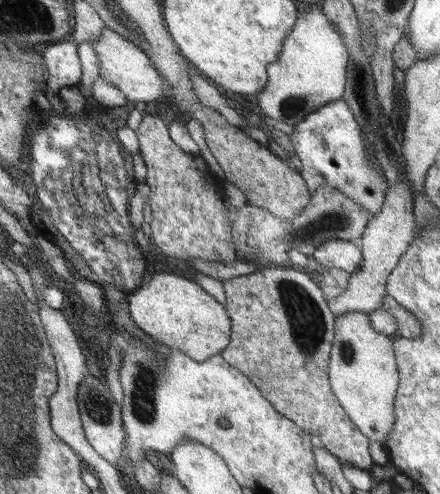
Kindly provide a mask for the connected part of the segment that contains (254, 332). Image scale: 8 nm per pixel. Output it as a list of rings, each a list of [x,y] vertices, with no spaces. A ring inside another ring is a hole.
[[[263,266],[249,275],[240,275],[231,279],[224,279],[223,286],[226,295],[227,306],[230,309],[230,316],[233,317],[233,336],[230,339],[229,346],[221,352],[221,356],[229,362],[230,366],[241,370],[242,374],[246,375],[248,380],[256,384],[258,388],[261,388],[262,394],[265,394],[266,398],[269,398],[270,403],[274,404],[274,407],[278,409],[282,414],[292,420],[294,424],[300,426],[304,432],[308,434],[316,434],[322,441],[322,446],[330,454],[333,454],[342,463],[353,466],[367,471],[372,464],[372,458],[368,454],[368,444],[370,444],[369,438],[366,438],[365,434],[357,428],[357,425],[348,418],[348,413],[342,408],[341,402],[337,400],[336,394],[333,392],[332,382],[329,380],[329,362],[332,360],[332,348],[333,340],[335,338],[335,320],[336,314],[329,307],[325,293],[308,274],[304,273],[304,270],[298,267],[276,267],[276,266]]]

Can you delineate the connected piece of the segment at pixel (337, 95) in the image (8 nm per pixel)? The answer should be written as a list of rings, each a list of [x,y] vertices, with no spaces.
[[[301,4],[298,23],[286,37],[280,58],[268,66],[268,86],[257,95],[262,115],[272,120],[282,118],[280,122],[295,126],[320,107],[342,99],[348,82],[349,61],[348,44],[321,5]]]

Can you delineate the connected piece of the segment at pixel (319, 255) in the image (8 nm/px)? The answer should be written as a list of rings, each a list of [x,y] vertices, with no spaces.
[[[340,239],[325,240],[313,256],[324,268],[339,268],[350,274],[359,274],[364,262],[364,253],[358,242]]]

